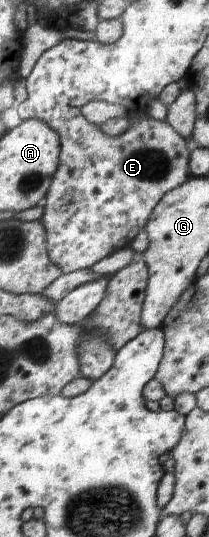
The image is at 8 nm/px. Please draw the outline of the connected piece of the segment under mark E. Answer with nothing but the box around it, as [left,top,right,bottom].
[16,90,191,274]

